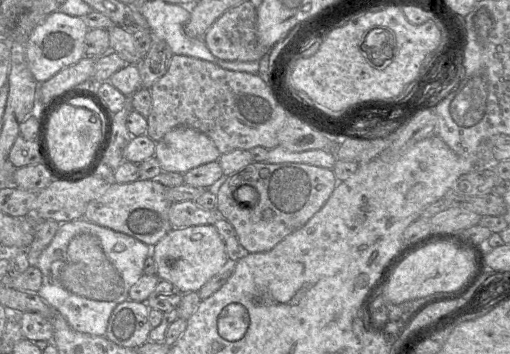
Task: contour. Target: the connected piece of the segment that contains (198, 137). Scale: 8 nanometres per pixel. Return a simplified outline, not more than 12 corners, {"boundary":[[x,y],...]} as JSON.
{"boundary":[[168,131],[154,156],[163,172],[185,174],[221,153],[204,133]]}

